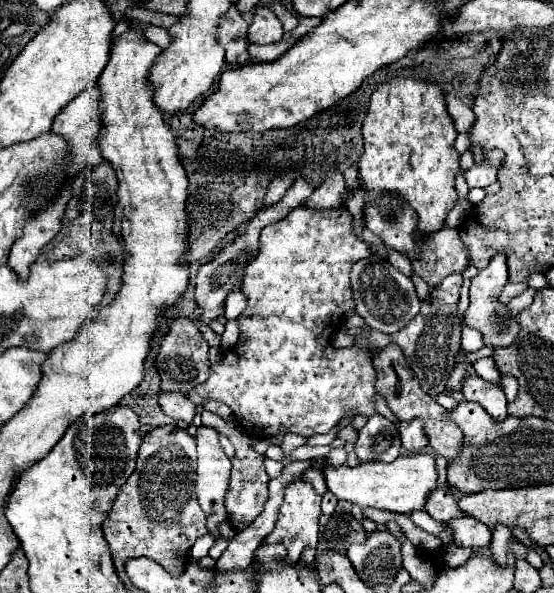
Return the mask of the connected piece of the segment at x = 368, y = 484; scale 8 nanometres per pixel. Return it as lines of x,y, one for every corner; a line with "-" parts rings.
430,454
398,456
394,462
360,462
358,466
332,466
324,460
312,460
312,466
322,470
328,490
338,500
348,500
360,508
380,508
390,512
422,510
426,496
436,488
436,462

